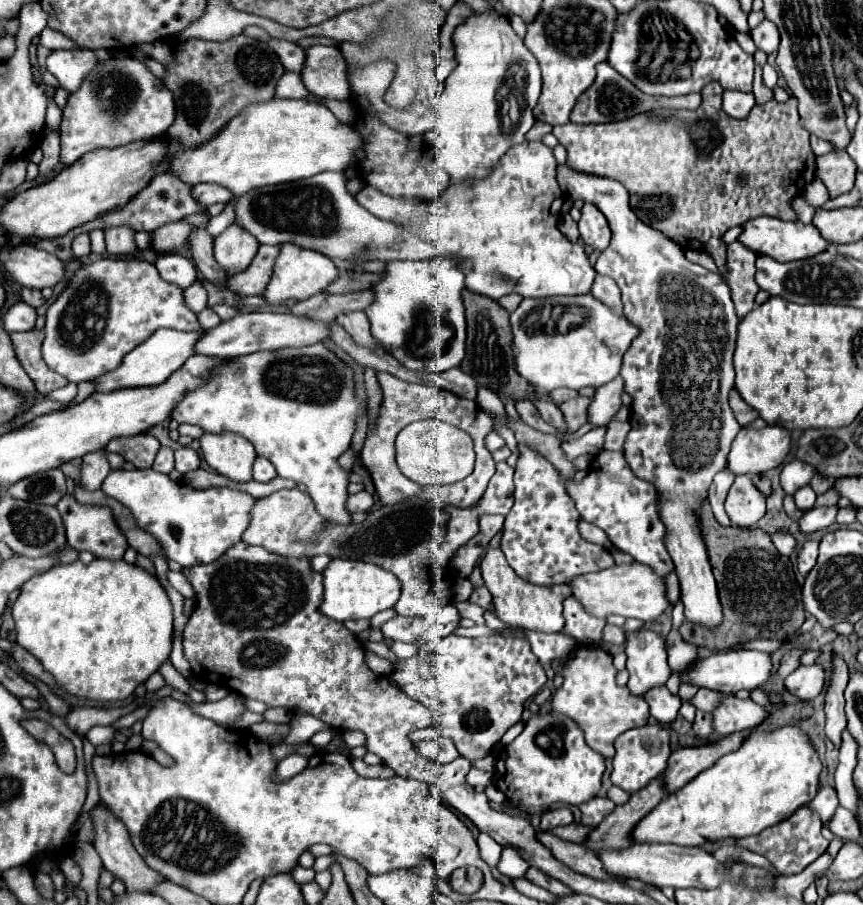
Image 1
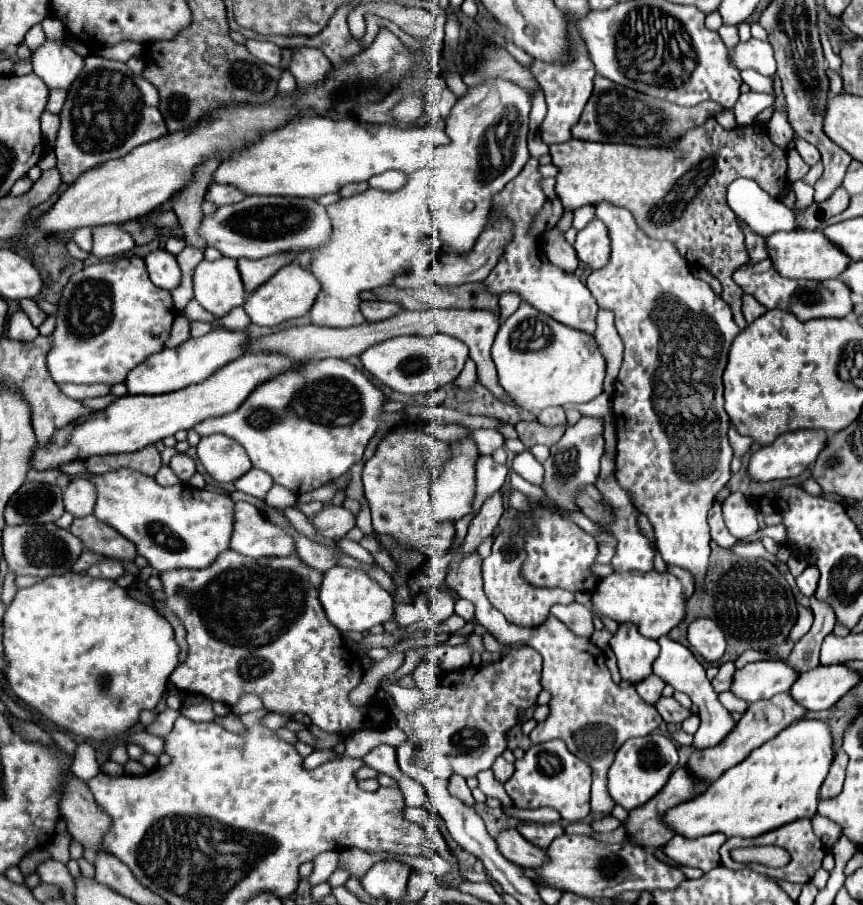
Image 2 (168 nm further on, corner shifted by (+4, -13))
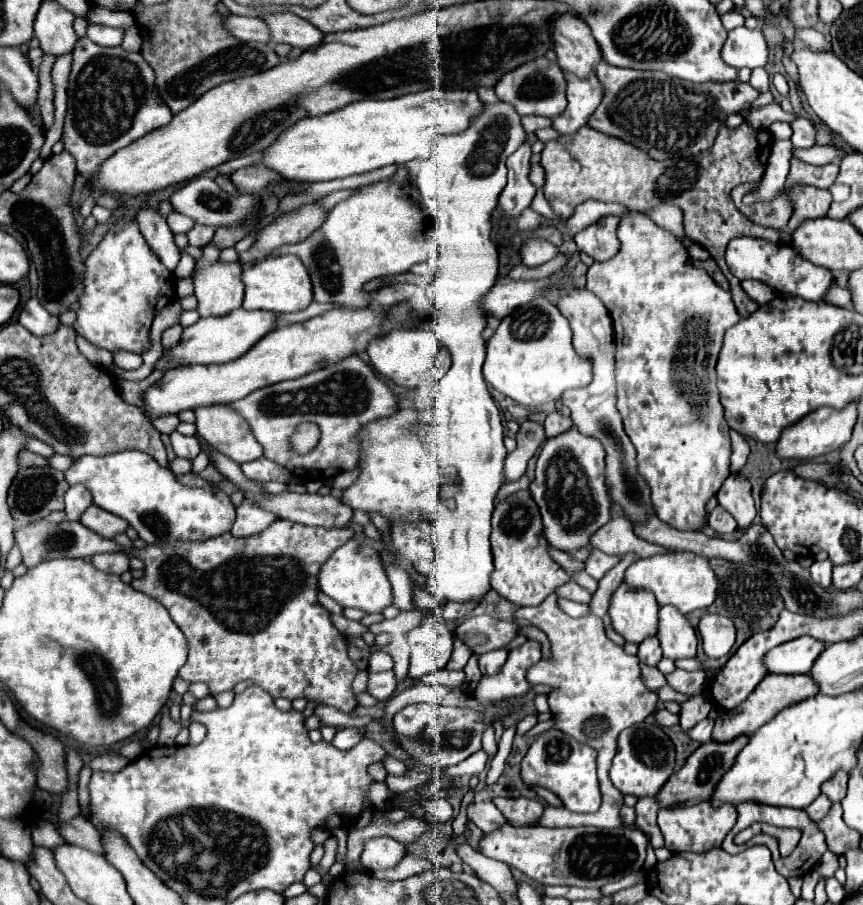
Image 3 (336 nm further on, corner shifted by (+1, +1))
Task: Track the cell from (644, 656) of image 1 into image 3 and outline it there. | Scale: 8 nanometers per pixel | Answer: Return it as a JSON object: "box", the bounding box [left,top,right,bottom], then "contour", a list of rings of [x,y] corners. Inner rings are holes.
{"box":[610,582,658,644],"contour":[[[626,582],[618,586],[610,600],[610,618],[618,634],[628,642],[640,644],[646,636],[658,632],[658,602],[654,594],[644,588],[630,588]]]}

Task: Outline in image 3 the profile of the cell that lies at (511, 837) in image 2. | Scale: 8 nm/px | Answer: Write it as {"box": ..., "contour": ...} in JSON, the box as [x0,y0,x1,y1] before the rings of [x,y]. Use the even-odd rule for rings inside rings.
{"box":[466,802,506,832],"contour":[[[472,802],[466,808],[468,820],[472,820],[482,832],[492,832],[494,828],[500,828],[506,818],[492,802]]]}

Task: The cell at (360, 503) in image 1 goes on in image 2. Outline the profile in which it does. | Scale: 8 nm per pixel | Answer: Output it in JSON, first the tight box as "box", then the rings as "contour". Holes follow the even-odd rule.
{"box":[311,504,355,540],"contour":[[[329,504],[315,518],[311,518],[311,522],[325,538],[335,540],[345,536],[351,528],[355,528],[355,514],[349,512],[345,506]]]}

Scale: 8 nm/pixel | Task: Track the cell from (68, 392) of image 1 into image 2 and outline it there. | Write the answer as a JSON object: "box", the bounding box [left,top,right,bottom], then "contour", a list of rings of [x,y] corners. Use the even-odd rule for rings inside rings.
{"box":[57,383,111,401],"contour":[[[65,383],[57,385],[66,396],[78,401],[83,401],[87,398],[106,396],[111,390],[111,386],[107,384],[77,385]]]}

